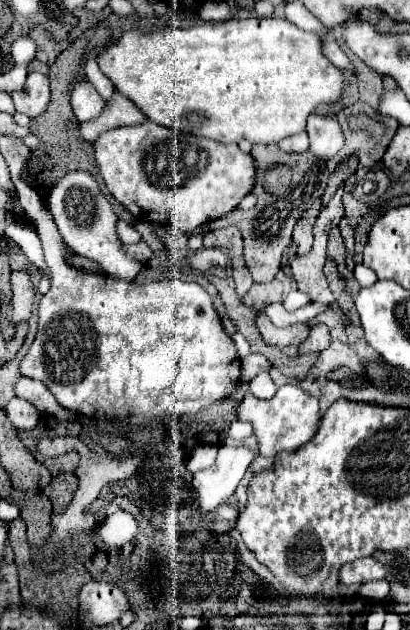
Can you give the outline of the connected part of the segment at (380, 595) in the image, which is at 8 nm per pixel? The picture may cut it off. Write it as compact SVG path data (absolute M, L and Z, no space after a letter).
M380 579L380 581L368 581L360 587L360 595L366 597L366 599L372 599L372 601L382 601L386 599L390 593L388 589L388 581L386 579Z

